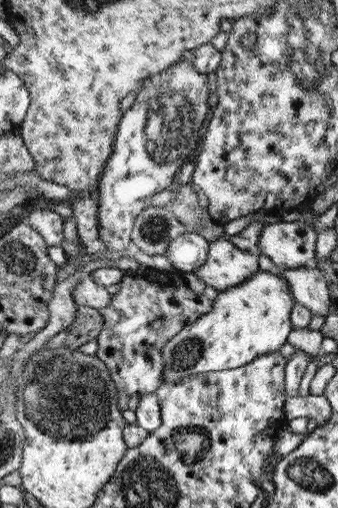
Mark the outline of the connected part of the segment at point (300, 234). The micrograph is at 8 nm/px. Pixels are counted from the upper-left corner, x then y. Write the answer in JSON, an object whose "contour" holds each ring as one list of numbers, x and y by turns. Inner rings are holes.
{"contour":[[303,221,266,224,261,228,256,250,269,257,279,269,289,270,301,267,311,267,316,262,317,234,312,224]]}

